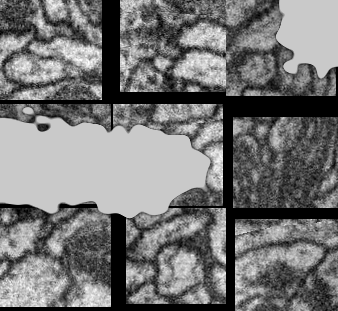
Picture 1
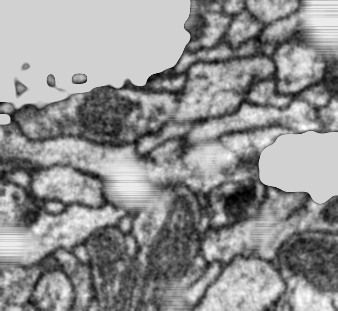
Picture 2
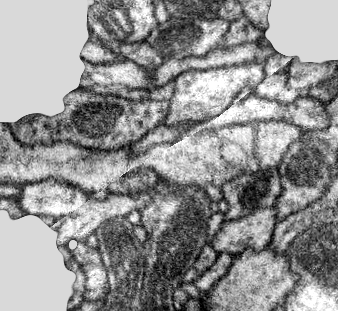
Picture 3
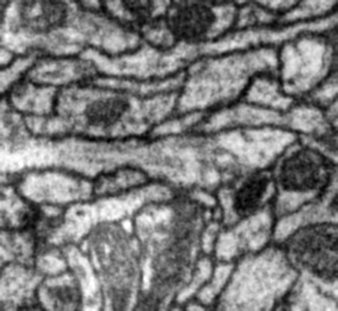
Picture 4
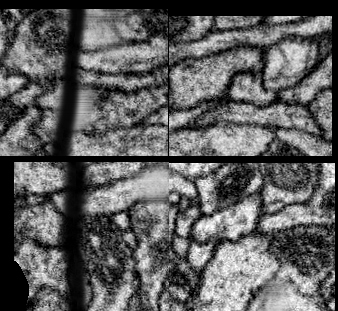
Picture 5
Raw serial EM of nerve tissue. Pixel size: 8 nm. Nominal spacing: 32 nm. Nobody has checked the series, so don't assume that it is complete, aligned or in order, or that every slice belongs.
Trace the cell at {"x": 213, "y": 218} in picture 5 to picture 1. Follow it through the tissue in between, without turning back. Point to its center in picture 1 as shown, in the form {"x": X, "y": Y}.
{"x": 5, "y": 244}

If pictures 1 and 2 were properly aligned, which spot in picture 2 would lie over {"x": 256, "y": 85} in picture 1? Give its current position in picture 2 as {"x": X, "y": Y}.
{"x": 16, "y": 301}

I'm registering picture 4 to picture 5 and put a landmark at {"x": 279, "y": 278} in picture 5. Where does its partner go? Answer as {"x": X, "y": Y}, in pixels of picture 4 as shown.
{"x": 302, "y": 282}

